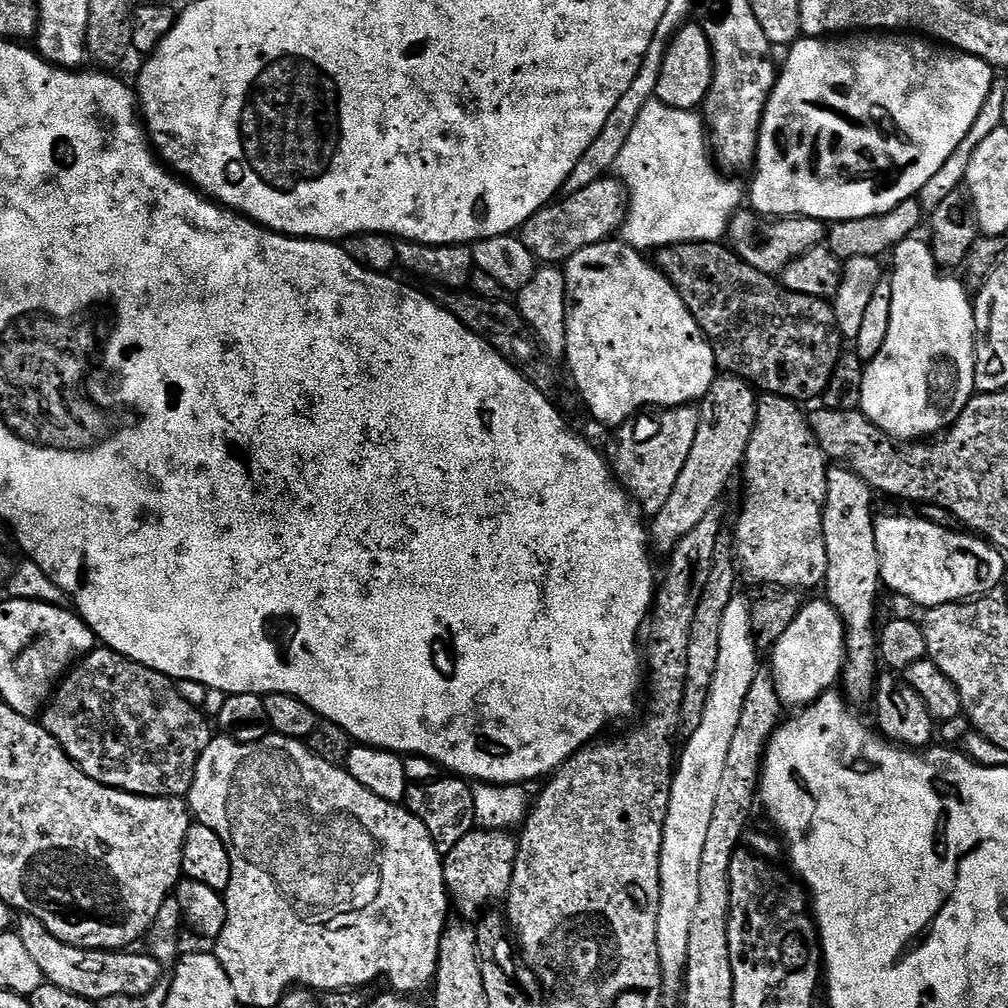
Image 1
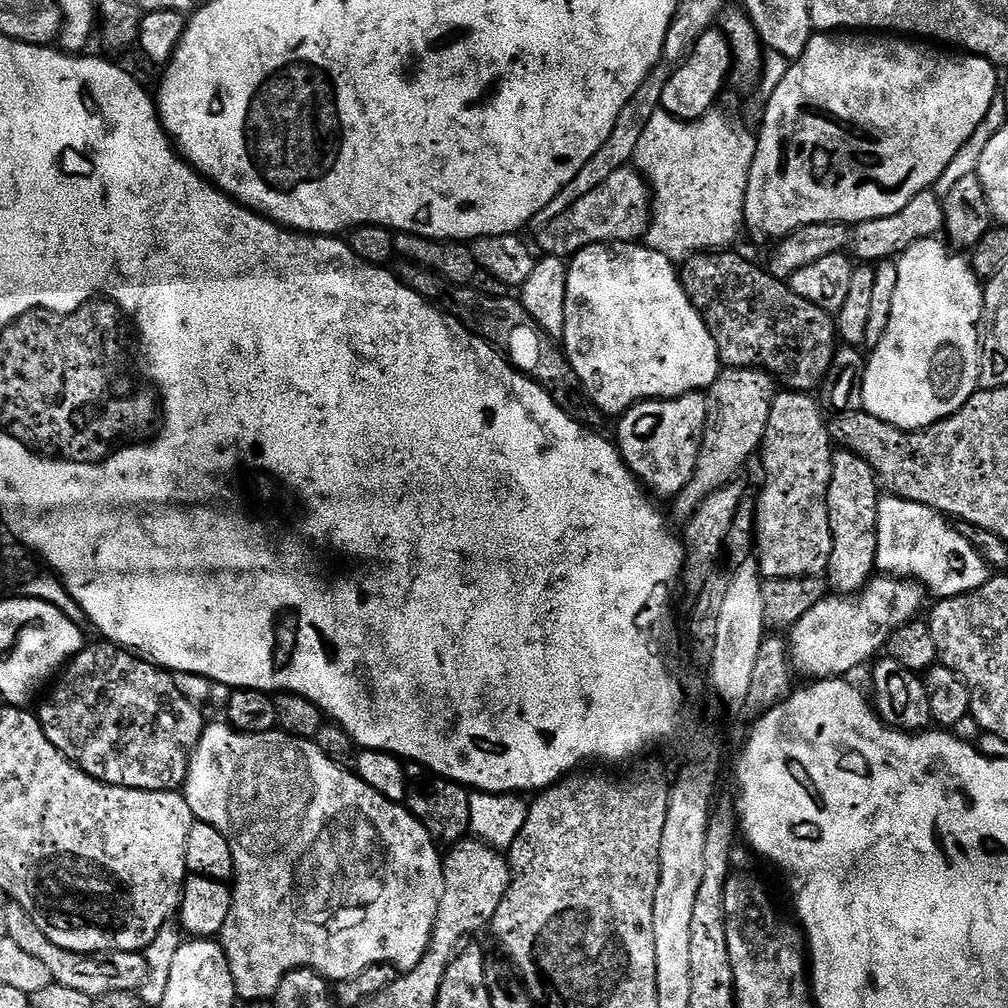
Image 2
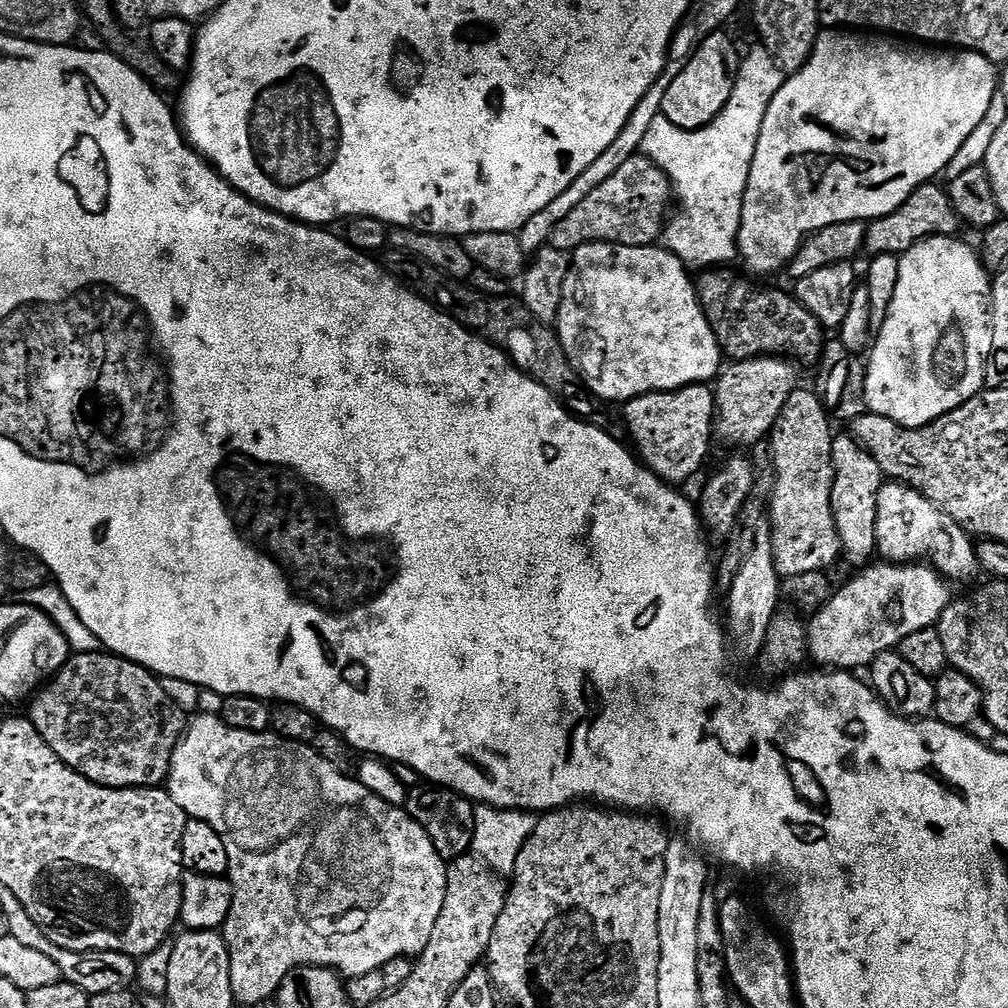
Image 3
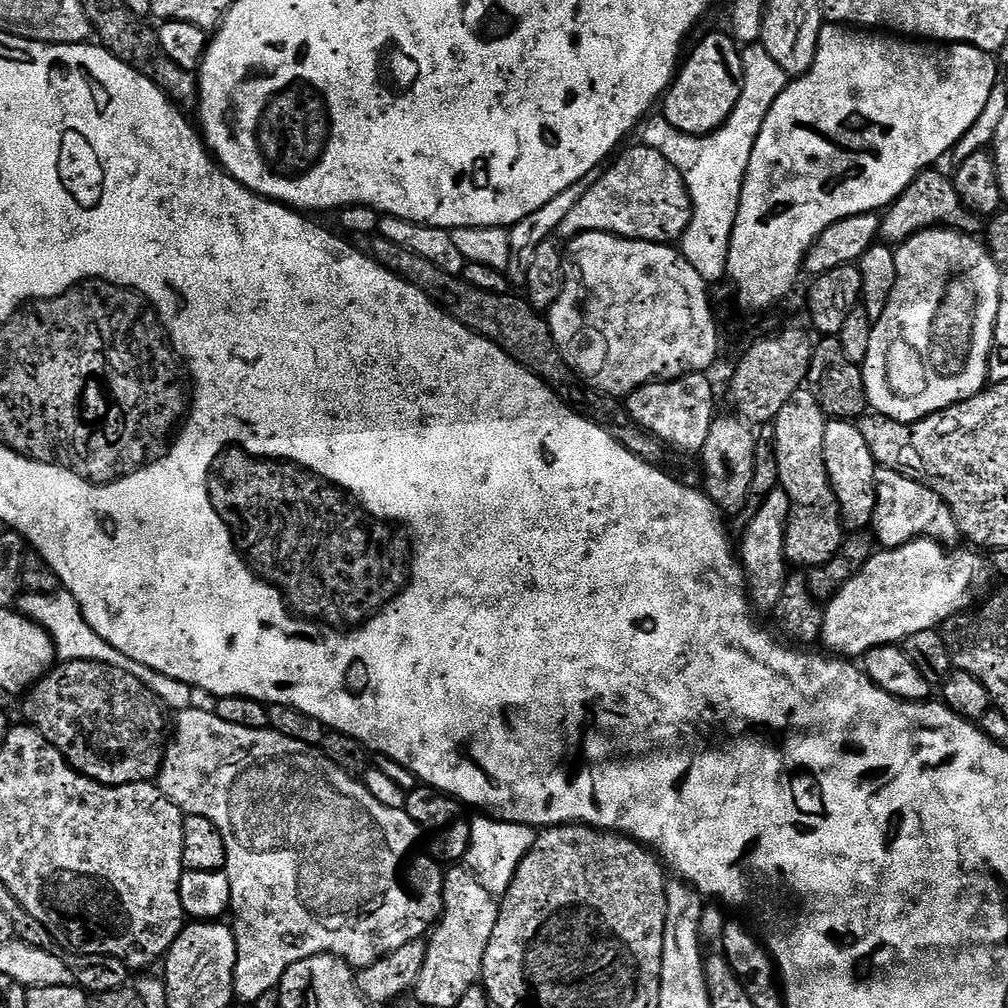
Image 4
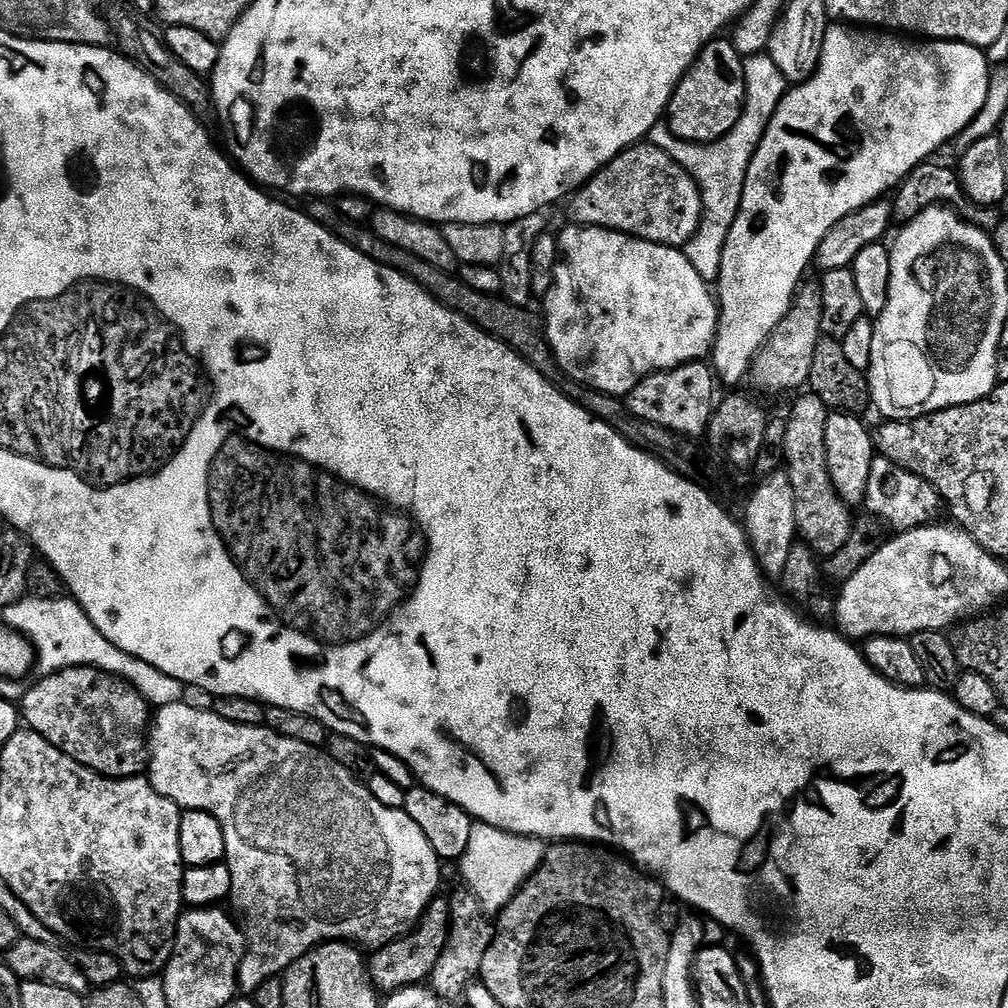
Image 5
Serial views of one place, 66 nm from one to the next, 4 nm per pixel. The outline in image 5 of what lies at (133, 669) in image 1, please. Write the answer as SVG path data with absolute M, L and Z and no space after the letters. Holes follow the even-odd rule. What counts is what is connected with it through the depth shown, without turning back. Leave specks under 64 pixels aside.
M84 667L62 669L37 680L22 696L22 720L31 731L74 758L74 762L114 780L140 776L145 771L154 712L130 682Z

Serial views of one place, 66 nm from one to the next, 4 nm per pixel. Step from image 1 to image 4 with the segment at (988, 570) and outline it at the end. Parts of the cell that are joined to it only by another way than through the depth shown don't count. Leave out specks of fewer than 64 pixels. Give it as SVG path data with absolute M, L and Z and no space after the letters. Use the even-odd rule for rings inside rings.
M882 467L876 470L876 509L870 528L884 548L897 548L921 538L952 546L955 540L961 539L960 527L956 525L954 514L943 498L925 484Z

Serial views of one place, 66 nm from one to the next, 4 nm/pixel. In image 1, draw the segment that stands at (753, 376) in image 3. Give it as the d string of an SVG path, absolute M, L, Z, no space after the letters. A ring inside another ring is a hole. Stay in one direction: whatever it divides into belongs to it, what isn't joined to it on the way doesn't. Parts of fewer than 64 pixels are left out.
M727 374L717 375L710 390L699 401L700 421L698 435L694 437L694 446L686 457L686 466L666 498L666 506L650 520L650 544L657 553L670 554L721 503L724 491L732 479L737 479L744 463L746 446L750 446L750 434L754 434L756 415L758 414L758 392L747 381Z

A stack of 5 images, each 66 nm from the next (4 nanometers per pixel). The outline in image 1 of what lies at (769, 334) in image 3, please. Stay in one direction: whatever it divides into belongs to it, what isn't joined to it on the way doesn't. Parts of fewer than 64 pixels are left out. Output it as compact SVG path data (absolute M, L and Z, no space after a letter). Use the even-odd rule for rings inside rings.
M720 242L675 244L662 248L655 253L654 263L672 283L674 290L678 290L686 310L690 310L704 331L721 373L742 378L770 396L785 396L797 402L823 397L830 374L834 374L834 366L838 366L842 355L838 318L829 301L792 292L777 277L762 274L762 270L750 266L731 247Z

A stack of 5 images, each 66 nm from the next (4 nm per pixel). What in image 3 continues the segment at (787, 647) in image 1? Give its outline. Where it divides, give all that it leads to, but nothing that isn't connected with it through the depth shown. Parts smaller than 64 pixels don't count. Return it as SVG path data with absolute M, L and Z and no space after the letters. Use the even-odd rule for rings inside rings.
M879 562L873 563L871 566L865 567L861 576L856 576L849 582L845 588L837 587L832 593L830 602L826 607L820 609L807 621L808 625L808 655L814 661L817 660L817 665L820 666L835 666L840 670L860 670L863 666L871 665L872 660L878 654L895 649L902 642L902 638L906 638L906 634L914 634L914 630L922 630L923 628L931 628L939 621L941 614L946 610L946 606L950 603L950 595L948 596L949 585L946 583L943 575L937 572L935 568L924 562Z

